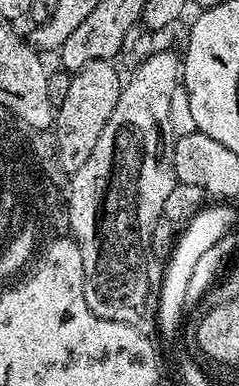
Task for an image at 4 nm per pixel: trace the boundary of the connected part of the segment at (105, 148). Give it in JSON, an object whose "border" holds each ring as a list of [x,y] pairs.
{"border":[[[162,50],[153,52],[139,68],[129,73],[122,86],[120,102],[116,102],[116,110],[112,110],[112,118],[108,118],[108,126],[104,126],[104,134],[100,134],[96,142],[96,150],[92,150],[88,162],[69,177],[68,227],[74,231],[71,233],[78,241],[84,262],[84,302],[88,302],[92,314],[112,322],[124,322],[124,326],[132,326],[132,330],[140,330],[145,336],[150,336],[158,324],[164,264],[152,254],[152,230],[156,230],[164,202],[176,182],[166,136],[170,126],[169,102],[179,84],[179,57]]]}

